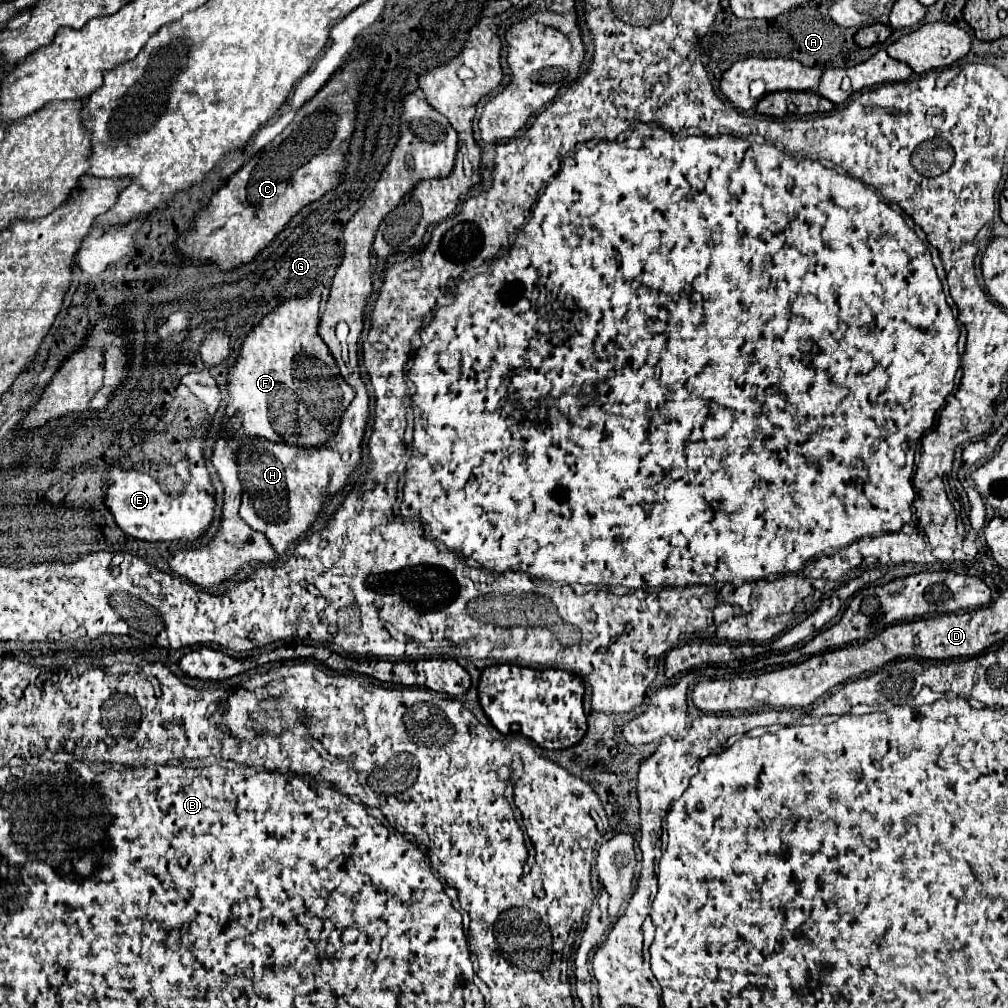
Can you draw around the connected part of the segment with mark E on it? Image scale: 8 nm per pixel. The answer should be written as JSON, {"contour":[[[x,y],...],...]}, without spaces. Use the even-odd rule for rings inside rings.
{"contour":[[[192,439],[188,441],[192,481],[186,485],[184,493],[174,499],[170,495],[162,493],[160,485],[146,473],[120,471],[118,467],[108,471],[108,479],[112,479],[112,485],[110,485],[110,495],[106,495],[106,505],[110,507],[118,527],[126,535],[130,535],[134,539],[142,539],[142,541],[152,541],[152,543],[156,543],[156,541],[194,543],[196,539],[206,535],[206,531],[210,529],[210,525],[214,521],[216,489],[210,481],[202,449],[204,449],[204,443],[192,441]]]}

